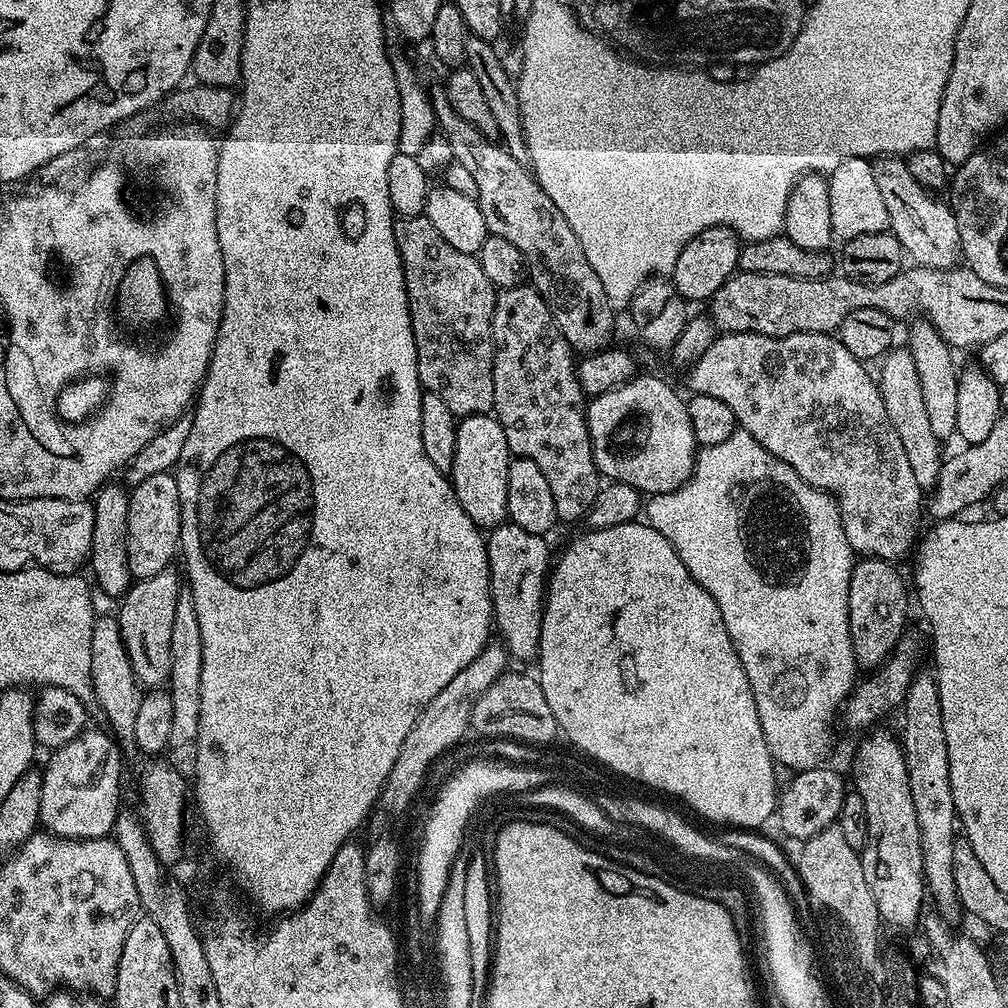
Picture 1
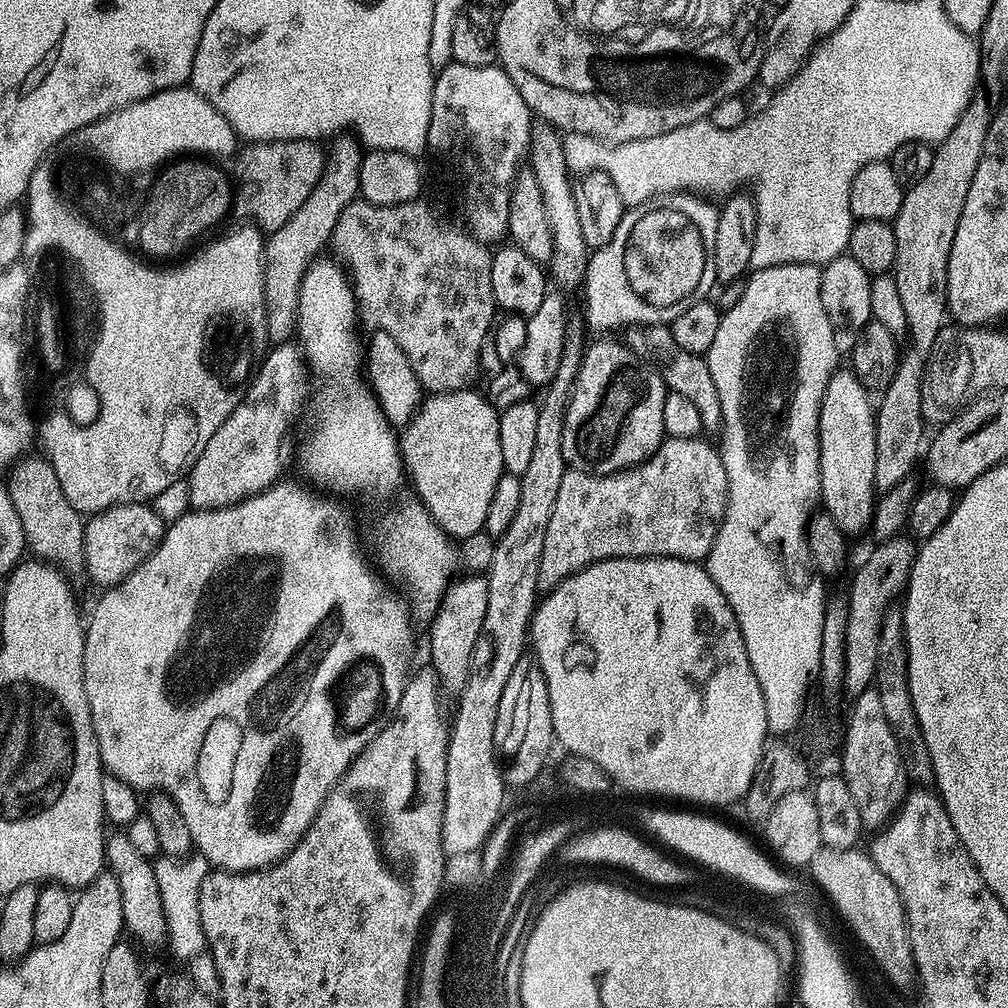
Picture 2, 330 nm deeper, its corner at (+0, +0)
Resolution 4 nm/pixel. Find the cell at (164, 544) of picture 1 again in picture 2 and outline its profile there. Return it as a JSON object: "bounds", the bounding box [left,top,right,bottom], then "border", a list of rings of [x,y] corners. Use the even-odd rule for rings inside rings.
{"bounds":[84,503,166,586],"border":[[[151,503],[115,504],[105,512],[97,512],[84,525],[84,568],[96,584],[111,586],[121,584],[135,568],[164,541],[166,521],[155,511]]]}

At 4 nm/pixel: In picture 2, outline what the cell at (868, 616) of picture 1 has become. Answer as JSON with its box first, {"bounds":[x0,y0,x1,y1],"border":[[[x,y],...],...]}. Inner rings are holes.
{"bounds":[820,370,878,534],"border":[[[850,370],[833,372],[820,403],[820,500],[823,511],[838,522],[846,534],[869,531],[876,509],[878,493],[874,482],[874,454],[876,453],[876,413],[868,389],[858,382]]]}

